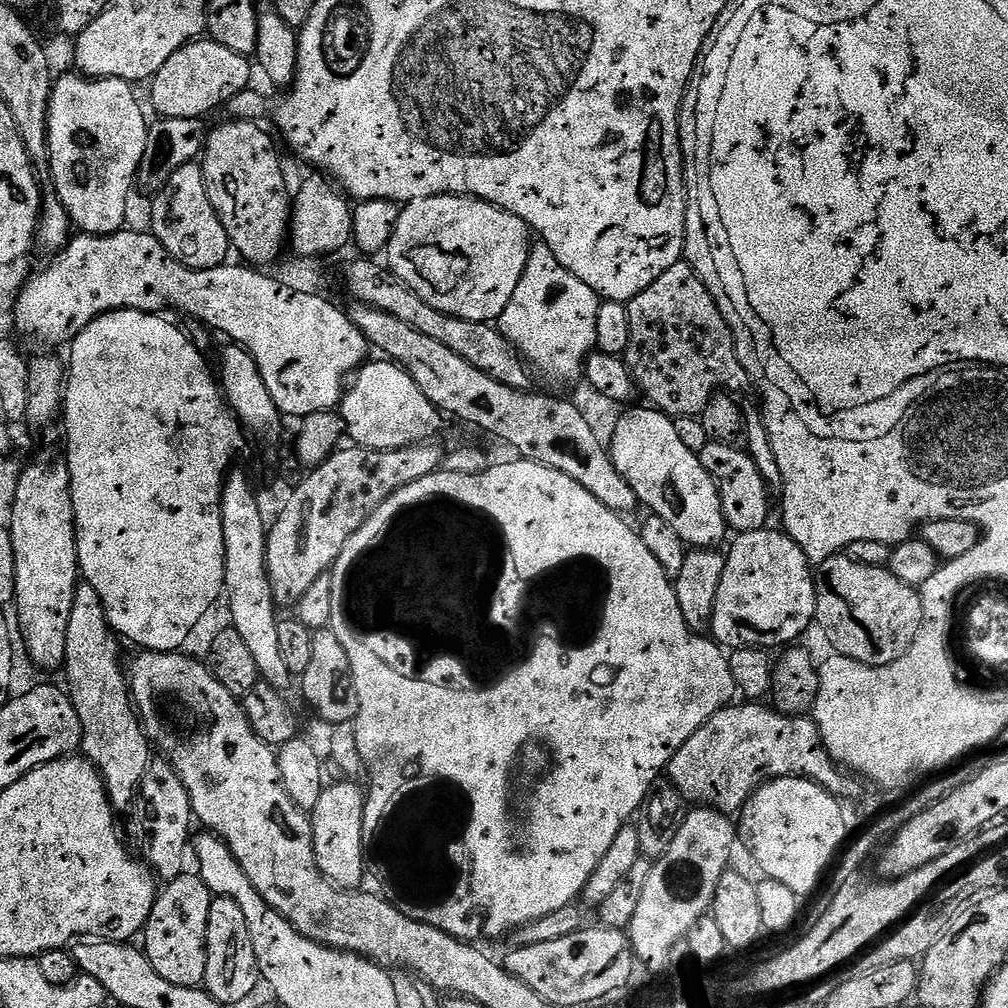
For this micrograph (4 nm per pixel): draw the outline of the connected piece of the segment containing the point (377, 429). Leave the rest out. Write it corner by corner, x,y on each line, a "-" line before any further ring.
387,358
369,359
351,377
338,405
338,416
343,431
357,448
369,448
375,452
409,448
411,444
435,441
444,428
445,417
434,407
430,398
418,390
418,382
410,378
406,369

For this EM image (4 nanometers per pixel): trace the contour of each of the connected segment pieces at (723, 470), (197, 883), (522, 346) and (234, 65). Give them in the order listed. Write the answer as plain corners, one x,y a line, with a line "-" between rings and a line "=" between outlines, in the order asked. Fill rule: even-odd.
709,442
698,455
706,474
710,474
710,478
716,484
722,502
725,525
731,531
733,528
733,533
736,534
753,532
765,527
769,523
768,495
770,492
763,478
758,474
758,466
754,466
754,462
748,457
747,451
740,446
=
181,874
159,889
142,933
142,951
158,978
166,978
166,982
174,982
174,986
199,988
203,985
206,974
206,926
213,899
212,891
196,874
=
542,242
531,245
526,262
526,270
522,270
522,278
518,282
518,288
514,290
514,298
502,310
498,327
501,335
509,344
524,357
525,361
537,373
541,372
548,380
556,384
575,385
584,375
585,361
596,348
596,330
598,328
598,310
602,300
597,296
582,278
574,278
558,258
554,258
554,250
=
197,38
185,48
179,48
162,68
156,72
150,81
152,87
152,108
157,117
165,120
174,118
201,119
207,112
212,112
224,106
230,98
234,98
239,92
244,92
249,87
248,79
252,76
253,65
249,57
242,54
234,54
234,50
226,50
218,41
211,38

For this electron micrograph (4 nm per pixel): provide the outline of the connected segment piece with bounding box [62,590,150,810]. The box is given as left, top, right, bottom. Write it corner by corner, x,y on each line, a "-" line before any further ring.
91,590
77,591
73,598
72,609
70,610
70,622
66,626
66,654
64,655
62,673
64,672
65,678
68,679
68,684
66,683
67,693
69,699
72,700
72,708
76,711
76,719
80,730
80,748
82,749
83,755
92,763
93,767
96,768
101,780
104,781
104,786
107,789
108,803
116,810
124,807
124,809
127,809
129,805
135,801
137,791
140,787
140,779
150,763
150,755
148,756
148,751
150,752
148,737
144,735
144,728
141,727
140,721
134,711
134,705
128,691
125,669
123,667
120,669
119,643
121,644
121,641
118,639
116,633
112,631
112,627
108,625
108,619
104,617
104,608
100,605
98,594

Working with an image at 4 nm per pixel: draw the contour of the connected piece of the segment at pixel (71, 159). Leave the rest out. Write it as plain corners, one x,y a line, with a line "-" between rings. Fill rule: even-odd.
83,74
76,76
64,76
51,85
48,103
46,105
46,119
48,121
48,158
46,167
52,171
52,184
54,194
60,200
61,206
68,211
69,221
76,224
81,233
89,236
109,236
121,231
125,227
124,219
128,216
128,191
138,176
138,169
142,162
142,150
146,150
146,138
148,137
149,121
144,121
144,112
140,109
140,104
136,101
136,96
132,93
133,85
126,80
98,80
89,78

